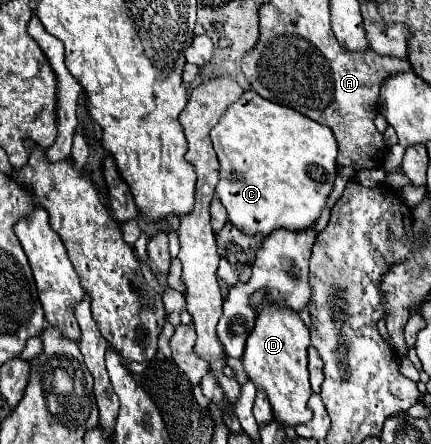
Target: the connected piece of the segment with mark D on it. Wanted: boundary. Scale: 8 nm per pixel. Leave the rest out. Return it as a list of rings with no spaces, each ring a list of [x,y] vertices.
[[[262,293],[254,295],[254,305],[266,305],[260,309],[256,327],[246,341],[246,351],[242,355],[244,371],[258,391],[264,391],[270,399],[274,419],[282,427],[296,427],[300,423],[308,423],[312,419],[312,411],[308,409],[308,397],[312,393],[308,381],[308,359],[306,349],[310,345],[310,331],[302,323],[300,315],[290,309],[270,307],[264,301]]]

